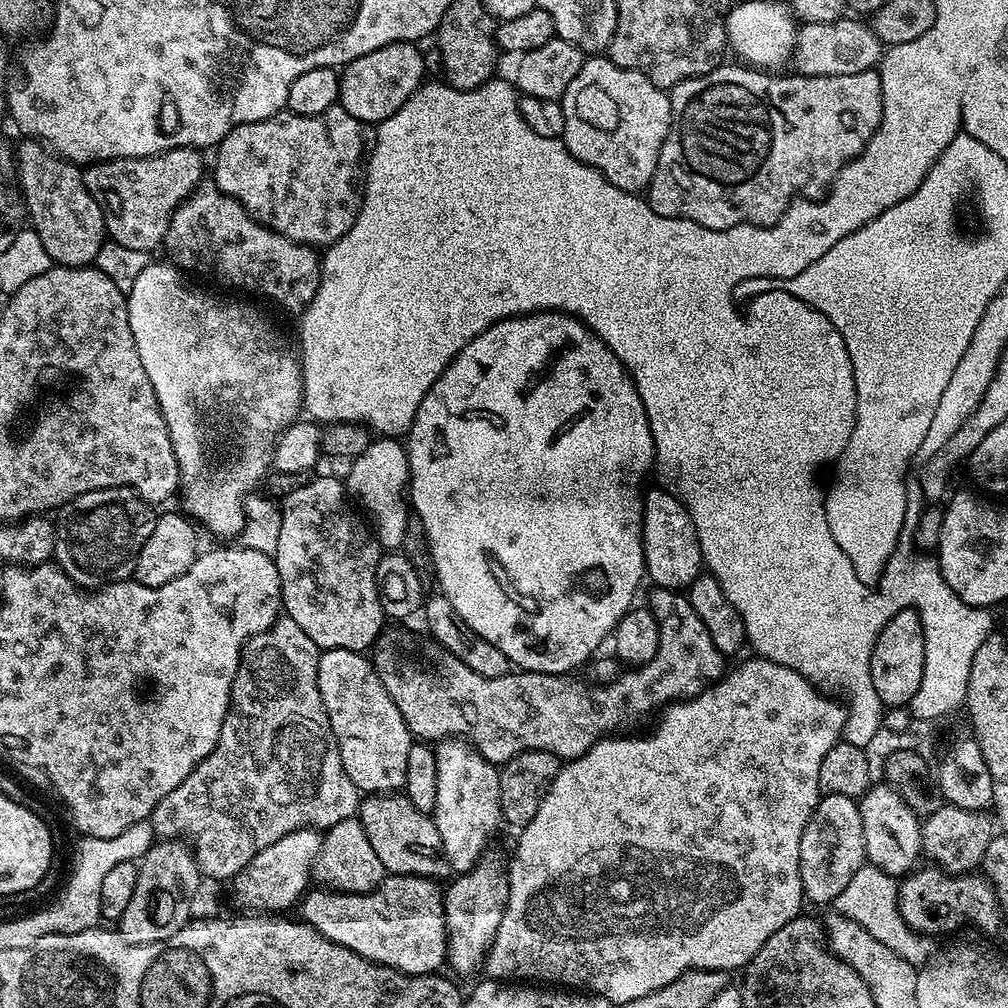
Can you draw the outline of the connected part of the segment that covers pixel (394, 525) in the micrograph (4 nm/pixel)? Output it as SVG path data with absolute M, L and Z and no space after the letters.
M379 437L378 439L371 441L368 448L364 450L362 454L356 456L356 459L347 465L347 468L347 495L362 509L363 515L366 517L367 523L370 525L376 541L380 543L381 549L403 549L406 530L408 529L408 521L410 519L410 500L406 495L410 488L407 449L397 439L391 437Z

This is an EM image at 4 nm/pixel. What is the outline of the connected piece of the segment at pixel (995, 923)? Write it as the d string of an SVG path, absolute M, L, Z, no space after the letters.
M935 866L917 867L899 881L898 907L912 931L924 938L937 938L973 924L980 932L992 936L1006 920L991 882L980 874L949 874Z

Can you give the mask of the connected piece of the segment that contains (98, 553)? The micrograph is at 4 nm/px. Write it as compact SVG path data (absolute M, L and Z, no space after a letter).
M103 488L82 494L59 509L55 517L55 563L81 590L99 590L105 584L127 580L136 571L136 559L156 525L148 501L131 488Z

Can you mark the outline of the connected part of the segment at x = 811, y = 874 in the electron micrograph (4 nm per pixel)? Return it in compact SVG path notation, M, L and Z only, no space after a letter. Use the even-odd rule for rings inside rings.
M842 794L821 795L818 806L806 822L806 830L802 830L802 842L800 843L800 877L804 887L804 895L809 901L816 904L831 905L842 894L846 882L854 878L859 868L864 867L866 857L864 855L864 839L862 838L862 814L859 803L851 796Z

